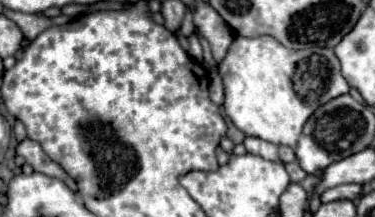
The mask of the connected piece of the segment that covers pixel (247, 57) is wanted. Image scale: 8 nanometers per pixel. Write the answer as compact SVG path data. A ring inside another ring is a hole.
M235 37L219 65L225 85L225 113L245 135L265 139L275 145L295 147L305 121L323 103L349 93L333 49L285 49L271 37Z

